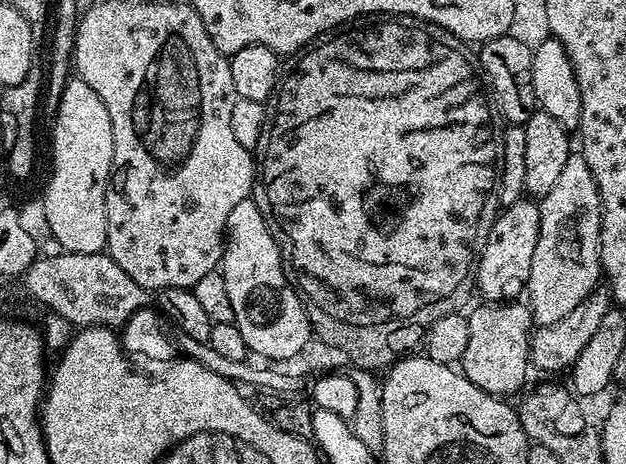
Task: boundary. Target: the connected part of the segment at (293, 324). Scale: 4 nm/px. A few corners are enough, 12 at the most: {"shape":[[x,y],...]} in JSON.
{"shape":[[252,199],[225,224],[220,271],[250,354],[311,339],[281,249]]}

